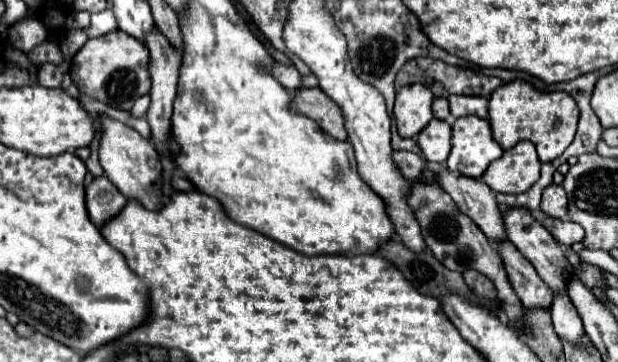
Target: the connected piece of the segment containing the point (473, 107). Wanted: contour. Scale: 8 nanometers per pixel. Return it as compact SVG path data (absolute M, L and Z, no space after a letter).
M449 96L449 106L455 118L467 114L487 118L487 98L481 96Z

